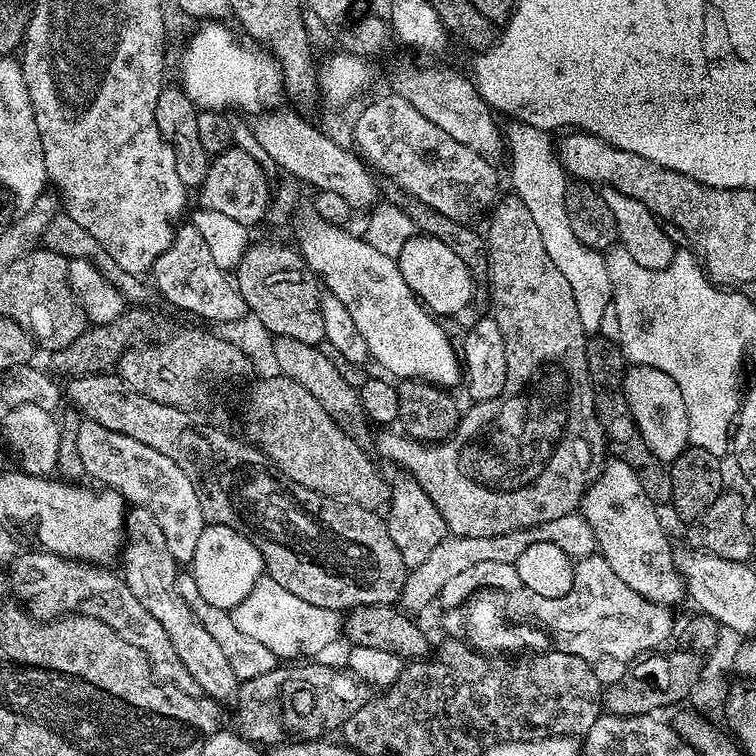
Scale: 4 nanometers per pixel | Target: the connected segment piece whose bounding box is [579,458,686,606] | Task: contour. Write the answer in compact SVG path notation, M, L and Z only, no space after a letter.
M609 459L598 478L584 492L579 511L590 526L599 555L610 562L610 570L651 604L673 606L686 596L684 579L672 557L674 544L664 533L658 506L642 490L634 470L626 462Z

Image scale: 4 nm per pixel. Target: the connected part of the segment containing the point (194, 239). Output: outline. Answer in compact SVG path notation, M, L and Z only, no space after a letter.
M190 222L179 225L173 233L170 246L160 255L150 269L161 294L176 308L193 312L204 320L217 320L232 324L249 315L246 302L235 286L233 277L220 268L211 257L209 246Z

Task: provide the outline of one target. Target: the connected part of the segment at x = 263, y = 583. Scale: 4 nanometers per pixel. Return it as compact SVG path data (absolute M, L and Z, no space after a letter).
M262 578L230 610L230 619L235 628L242 634L262 642L266 650L270 650L281 661L296 662L301 658L316 658L319 652L324 652L336 639L342 636L341 613L314 606L310 602L302 602L298 594L290 594L283 586L278 586L270 578Z

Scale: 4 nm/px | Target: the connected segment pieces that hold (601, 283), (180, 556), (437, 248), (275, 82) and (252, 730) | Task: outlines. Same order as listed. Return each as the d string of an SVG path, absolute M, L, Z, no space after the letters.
M512 122L509 125L509 128L506 128L506 144L510 149L510 156L512 152L512 184L516 187L513 188L515 195L520 196L522 202L526 202L530 215L534 217L534 223L538 226L538 230L542 230L542 243L546 246L546 254L550 254L554 266L558 266L558 270L562 270L562 274L566 274L566 282L570 282L570 290L574 290L574 303L578 306L578 318L582 321L582 330L585 334L599 333L606 308L612 304L612 283L610 274L606 274L604 253L596 252L590 246L578 242L578 234L574 234L574 230L570 230L570 218L566 218L566 206L564 205L566 173L557 153L553 149L552 152L548 149L553 137L529 124Z
M81 419L76 425L78 430L78 458L81 469L97 480L97 485L118 492L129 505L148 508L154 518L158 518L158 526L162 526L162 535L166 538L166 546L177 565L187 565L194 558L194 546L198 546L198 538L202 538L205 518L202 514L202 502L198 502L198 494L190 482L190 478L166 454L154 450L154 446L146 446L134 438L126 438L126 434L106 430L106 426L98 426L98 422Z
M417 234L402 246L402 252L396 258L399 272L406 279L415 295L424 302L440 300L440 310L452 314L466 307L472 298L474 277L469 267L460 260L452 248L434 237Z
M204 22L200 29L192 36L192 41L184 48L184 53L180 56L180 80L179 87L192 99L200 110L215 110L224 112L237 108L240 112L246 112L249 108L255 110L272 110L281 103L282 97L282 77L280 65L272 57L271 51L255 43L247 42L243 44L240 40L232 37L232 32L224 22Z
M296 662L291 666L278 666L273 672L262 674L239 685L236 720L245 740L268 742L275 746L289 737L300 740L319 740L327 732L343 729L350 714L358 714L370 699L369 689L343 667L331 668L320 662Z

